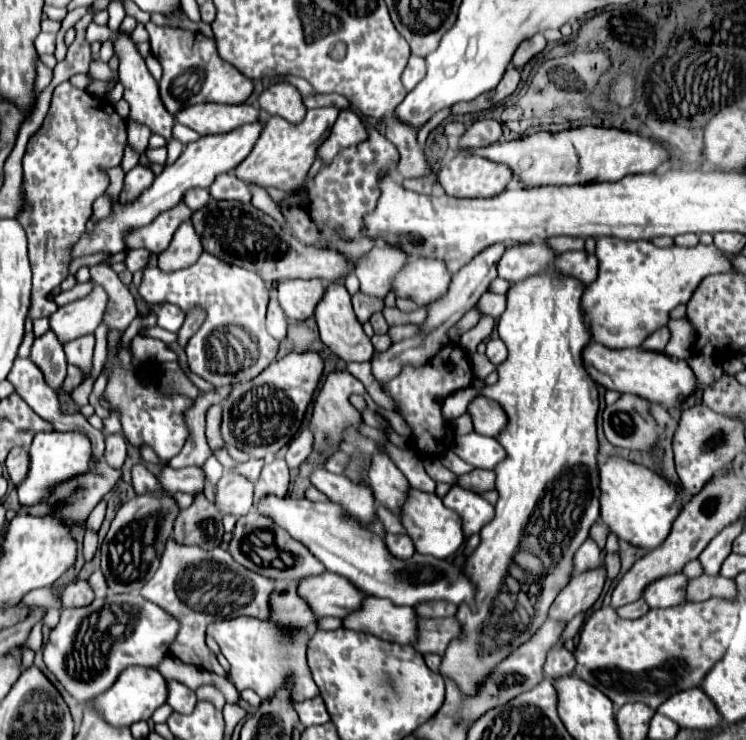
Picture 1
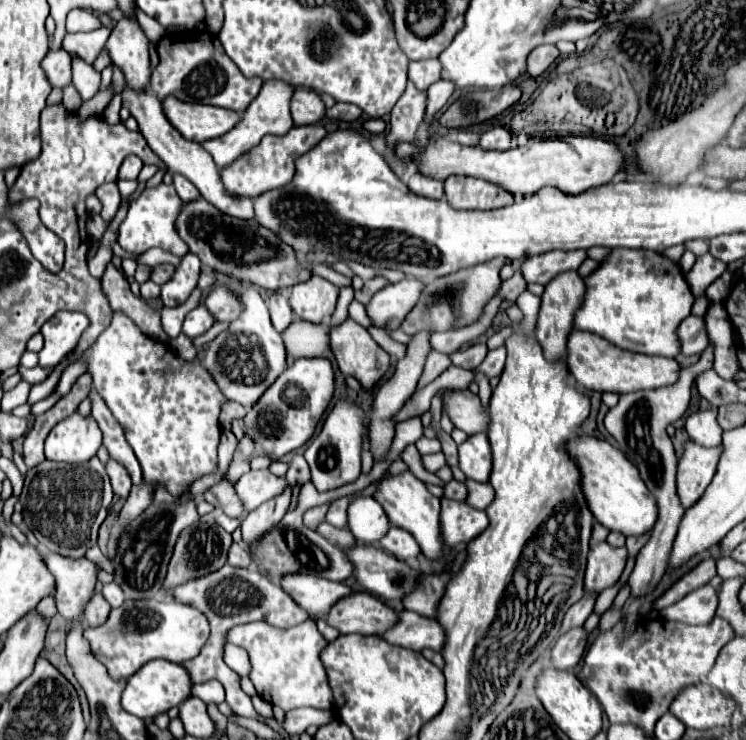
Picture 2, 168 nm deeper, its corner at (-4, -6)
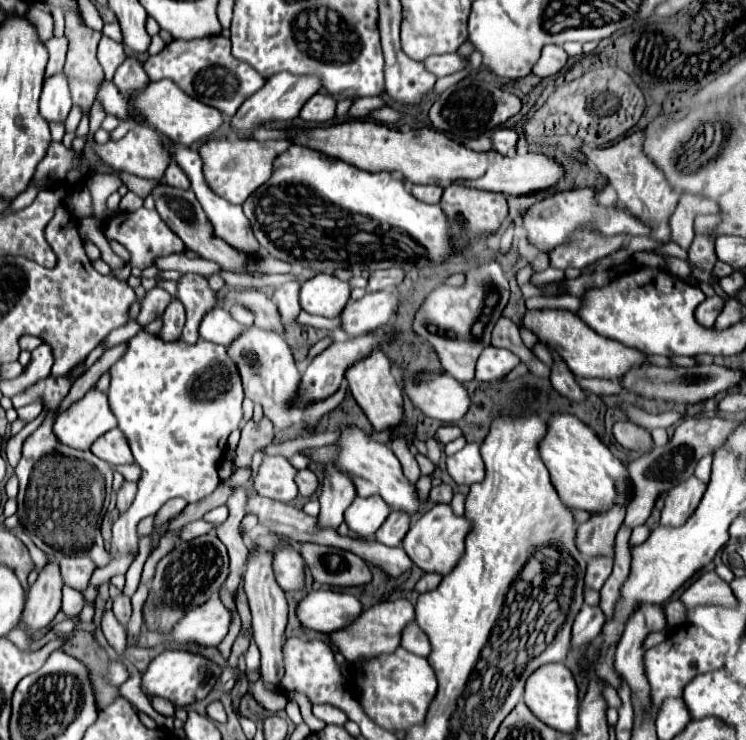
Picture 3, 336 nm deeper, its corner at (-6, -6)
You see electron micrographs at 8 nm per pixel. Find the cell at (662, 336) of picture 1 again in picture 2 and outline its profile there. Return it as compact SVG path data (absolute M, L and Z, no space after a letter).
M690 315L678 327L678 337L682 343L682 355L696 355L708 347L708 333L704 317Z

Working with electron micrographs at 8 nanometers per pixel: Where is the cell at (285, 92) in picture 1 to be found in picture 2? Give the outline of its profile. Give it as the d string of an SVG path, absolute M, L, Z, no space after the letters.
M296 89L292 95L292 119L294 125L312 125L324 117L324 103L318 93Z

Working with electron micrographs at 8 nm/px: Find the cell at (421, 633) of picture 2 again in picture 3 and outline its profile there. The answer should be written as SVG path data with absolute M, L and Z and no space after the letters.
M396 599L396 601L382 601L360 615L352 627L346 627L344 631L330 633L332 643L344 653L346 661L352 663L352 659L358 659L360 655L380 655L380 653L392 653L398 649L402 631L416 621L416 609L408 599Z

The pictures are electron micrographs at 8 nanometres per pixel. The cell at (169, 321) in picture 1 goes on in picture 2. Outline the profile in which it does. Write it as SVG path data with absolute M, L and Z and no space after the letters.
M198 305L196 309L192 309L192 311L186 315L182 331L184 331L188 337L196 339L196 337L204 335L214 323L216 323L214 315L210 315L210 311L206 311L204 305Z

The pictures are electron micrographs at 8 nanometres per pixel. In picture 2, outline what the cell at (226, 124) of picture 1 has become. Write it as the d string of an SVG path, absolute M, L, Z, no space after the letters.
M172 95L162 101L162 109L166 111L166 117L174 125L174 129L196 143L224 135L240 121L240 115L230 109L184 103L174 99Z

